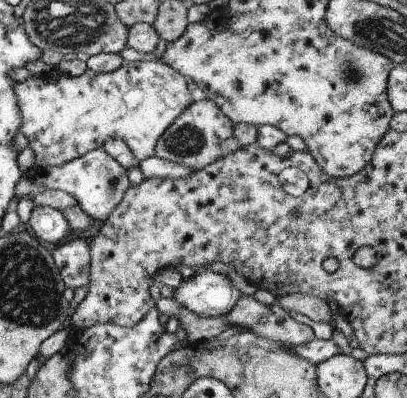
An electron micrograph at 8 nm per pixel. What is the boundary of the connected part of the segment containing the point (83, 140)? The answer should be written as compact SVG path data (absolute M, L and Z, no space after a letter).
M158 59L152 61L126 61L112 73L96 73L88 69L79 76L66 75L54 70L44 76L30 75L26 81L16 83L18 105L22 123L18 131L28 139L35 155L35 169L58 167L88 152L103 147L110 138L122 139L139 162L155 155L157 140L168 131L173 121L194 100L187 89L187 80L173 66Z

